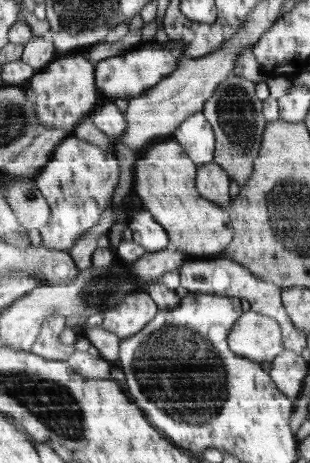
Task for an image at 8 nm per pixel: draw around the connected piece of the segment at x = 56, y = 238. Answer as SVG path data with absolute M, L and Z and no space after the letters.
M74 135L65 138L53 152L47 167L35 179L51 205L51 221L39 230L42 245L55 250L71 249L91 227L99 224L113 201L119 177L121 165L113 151L103 151L99 145Z

